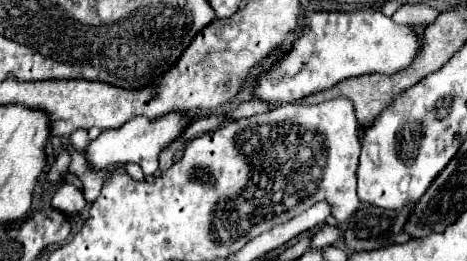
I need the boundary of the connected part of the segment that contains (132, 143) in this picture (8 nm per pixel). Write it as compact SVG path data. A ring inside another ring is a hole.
M167 112L165 116L159 116L159 118L131 118L131 122L123 124L121 128L103 130L101 136L87 146L85 150L87 160L97 170L111 166L111 164L135 162L143 168L145 174L155 174L159 168L161 152L169 148L183 134L183 130L191 124L191 120L193 116L185 112Z

